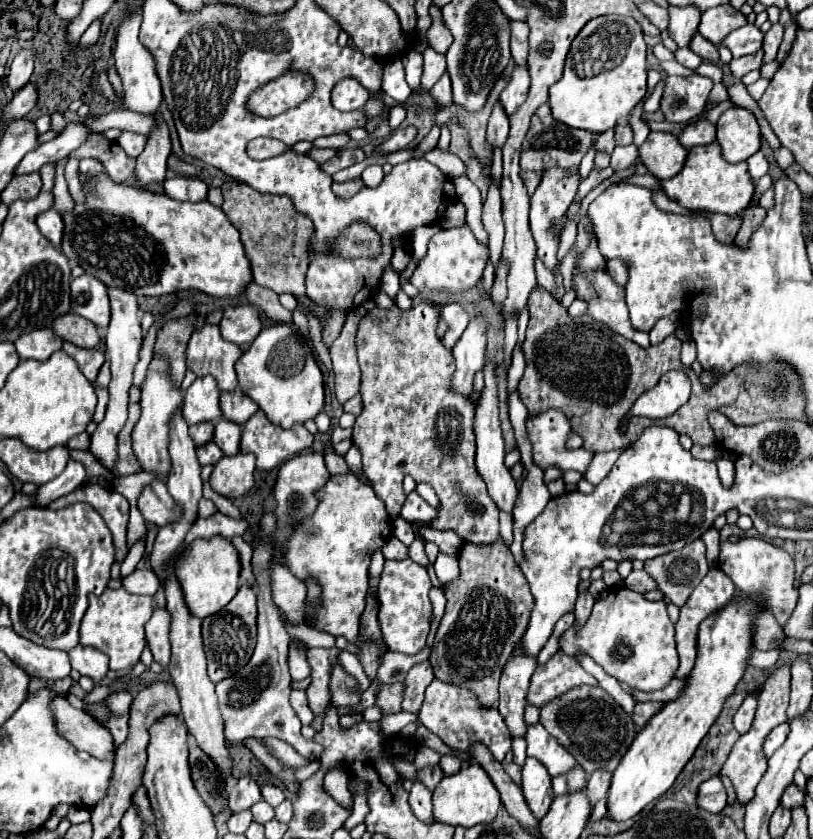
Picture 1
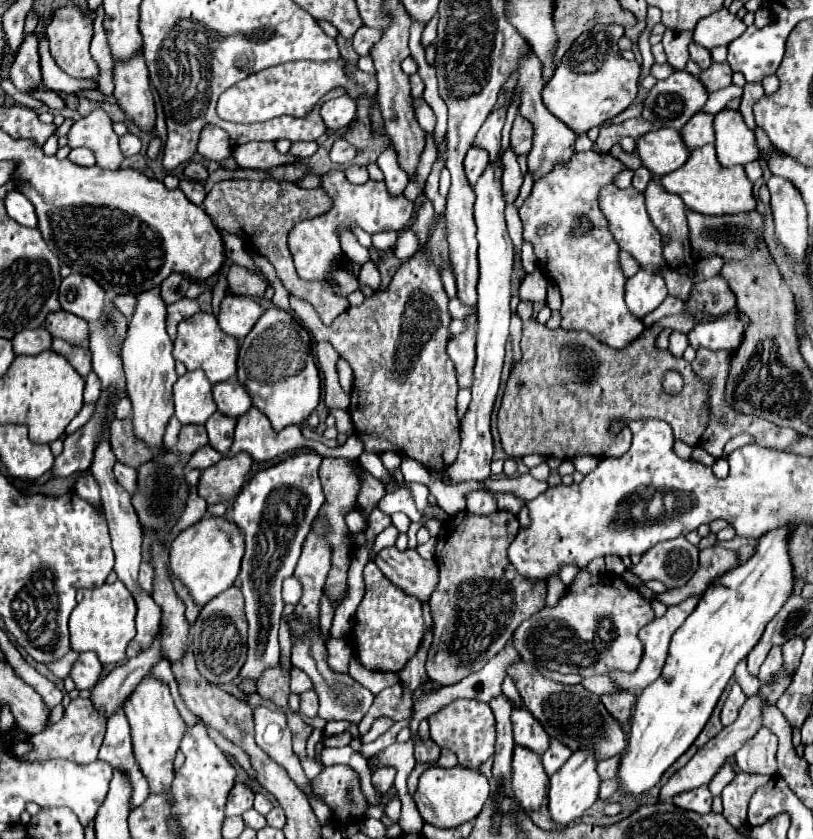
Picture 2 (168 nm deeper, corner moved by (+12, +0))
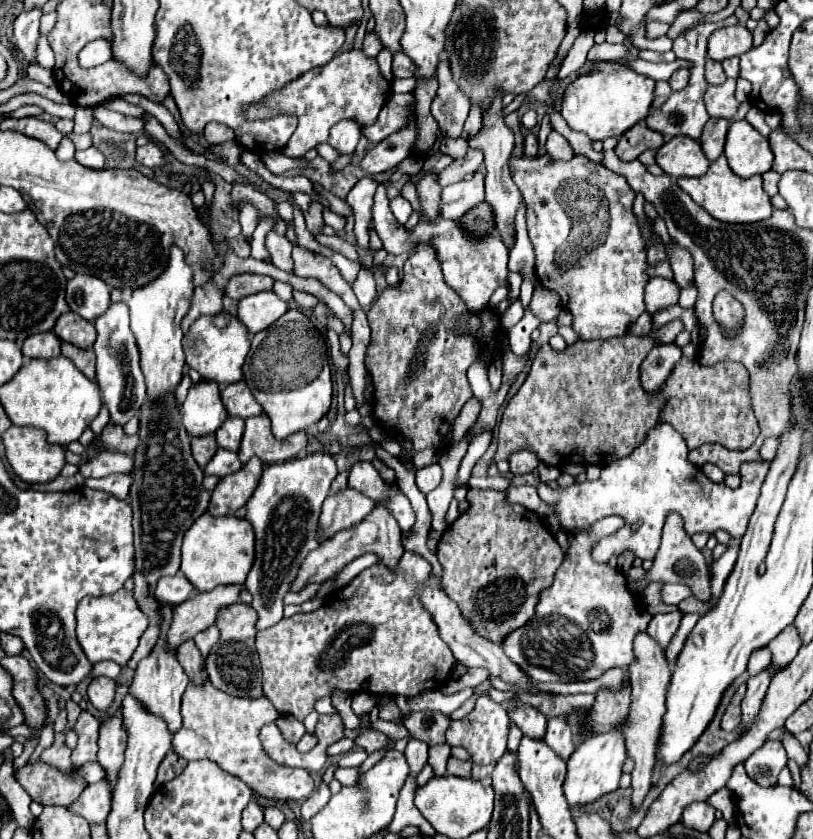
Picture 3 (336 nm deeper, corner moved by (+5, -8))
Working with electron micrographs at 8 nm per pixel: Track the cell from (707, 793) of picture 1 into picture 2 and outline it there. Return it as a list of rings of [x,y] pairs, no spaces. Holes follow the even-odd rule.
[[[707,785],[699,787],[699,789],[691,789],[691,791],[683,791],[679,795],[673,797],[673,803],[681,809],[689,809],[689,811],[697,811],[697,813],[709,813],[711,811],[711,793],[707,789]]]

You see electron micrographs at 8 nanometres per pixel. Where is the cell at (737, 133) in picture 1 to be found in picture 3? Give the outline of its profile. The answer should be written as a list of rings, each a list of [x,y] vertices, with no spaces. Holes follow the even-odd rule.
[[[734,121],[734,123],[730,125],[724,155],[728,157],[730,169],[732,169],[736,175],[740,175],[740,177],[762,175],[762,173],[766,173],[766,171],[772,169],[772,161],[774,161],[774,155],[772,155],[772,149],[770,149],[770,145],[768,145],[768,139],[762,137],[748,121]]]

